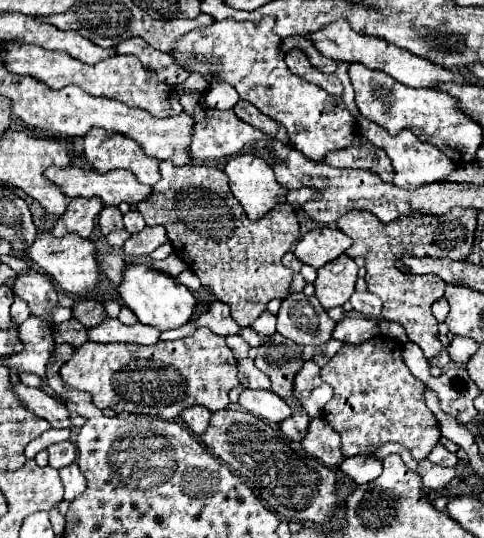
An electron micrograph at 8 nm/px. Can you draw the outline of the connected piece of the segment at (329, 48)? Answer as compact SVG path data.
M336 19L334 23L328 23L328 27L322 27L320 31L314 31L312 35L306 35L312 45L326 55L328 59L340 59L340 61L358 61L370 69L380 69L384 73L388 73L390 77L394 77L396 81L408 85L408 87L434 87L438 83L444 81L456 81L456 83L464 83L464 75L460 73L452 73L440 65L428 63L426 59L420 59L418 55L412 55L410 51L404 51L396 45L386 43L384 39L376 39L376 37L368 37L362 33L356 33L350 23L346 19Z

